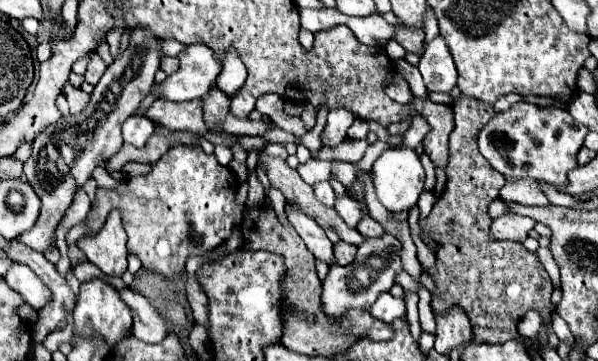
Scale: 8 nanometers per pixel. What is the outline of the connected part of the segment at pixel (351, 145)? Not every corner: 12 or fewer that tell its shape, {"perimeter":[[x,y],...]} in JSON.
{"perimeter":[[368,140],[322,146],[316,160],[358,162],[370,148]]}

